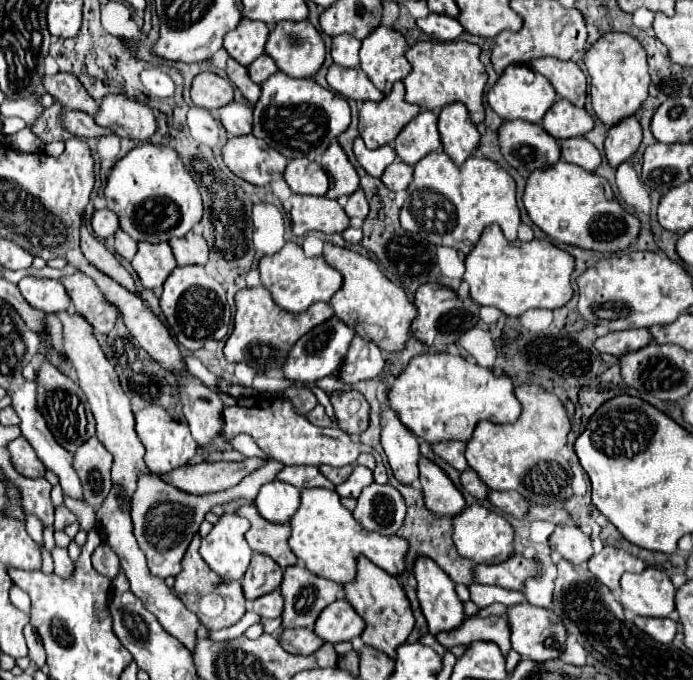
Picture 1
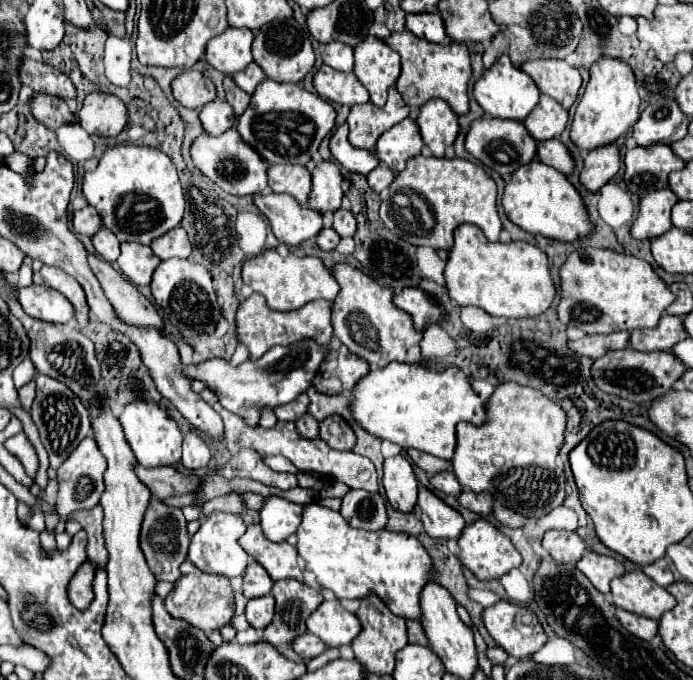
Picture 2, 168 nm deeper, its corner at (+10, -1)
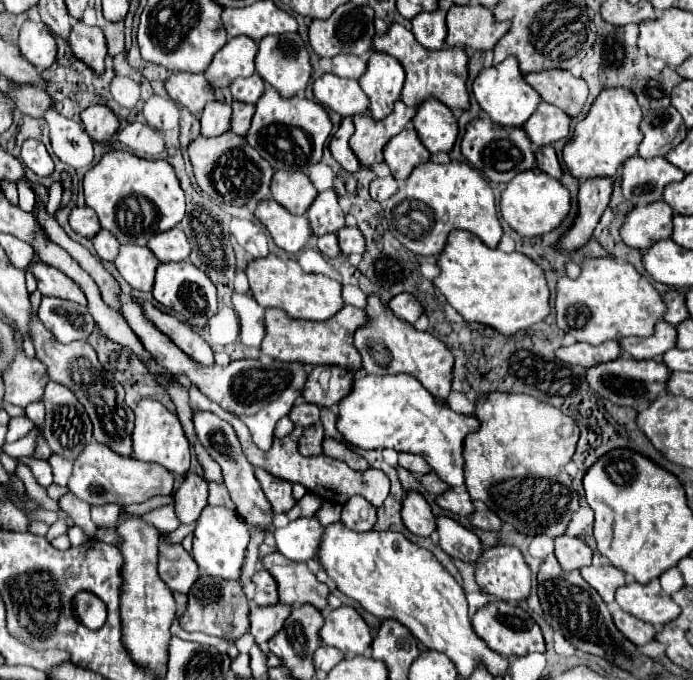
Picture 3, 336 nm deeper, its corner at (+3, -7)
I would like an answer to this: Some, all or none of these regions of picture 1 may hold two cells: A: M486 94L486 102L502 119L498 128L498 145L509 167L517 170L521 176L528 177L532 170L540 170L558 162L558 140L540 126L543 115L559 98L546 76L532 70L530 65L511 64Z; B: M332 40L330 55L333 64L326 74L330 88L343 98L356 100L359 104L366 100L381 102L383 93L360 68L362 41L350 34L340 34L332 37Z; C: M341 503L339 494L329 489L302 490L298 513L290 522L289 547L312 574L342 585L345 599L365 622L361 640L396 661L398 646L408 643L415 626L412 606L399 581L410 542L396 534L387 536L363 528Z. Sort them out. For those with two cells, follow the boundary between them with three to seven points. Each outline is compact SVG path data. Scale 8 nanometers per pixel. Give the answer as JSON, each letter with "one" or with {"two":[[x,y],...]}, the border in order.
{"A":{"two":[[502,121],[525,120],[539,123]]},"B":{"two":[[333,63],[344,67],[359,67]]},"C":{"two":[[398,580],[365,556],[360,556],[357,559],[355,579],[342,585]]}}

